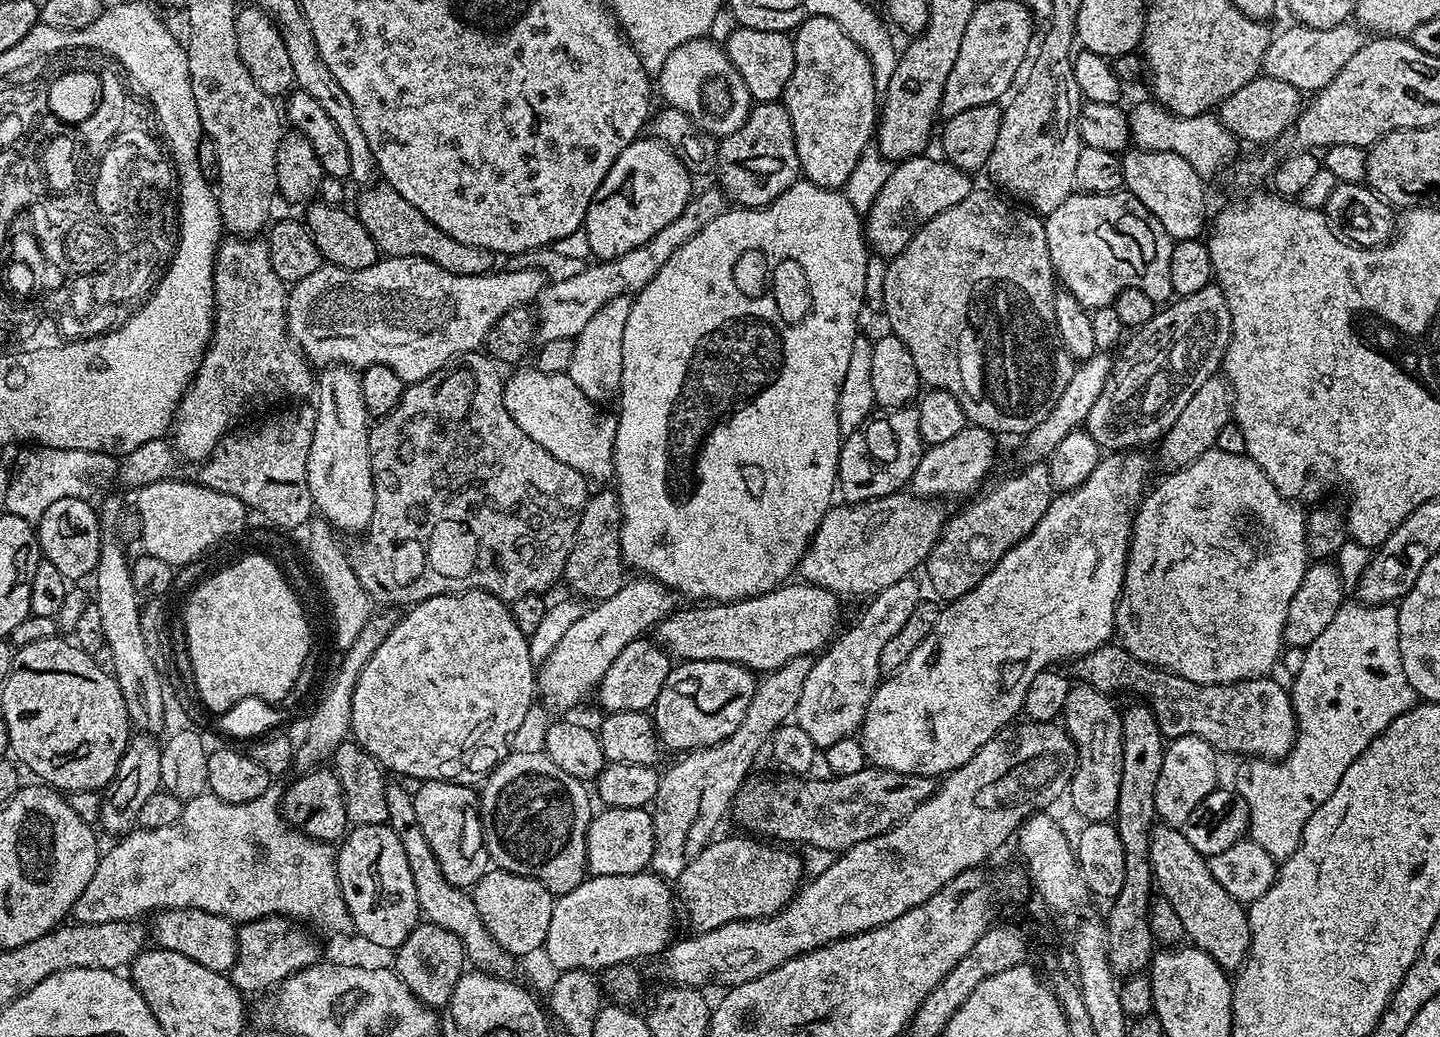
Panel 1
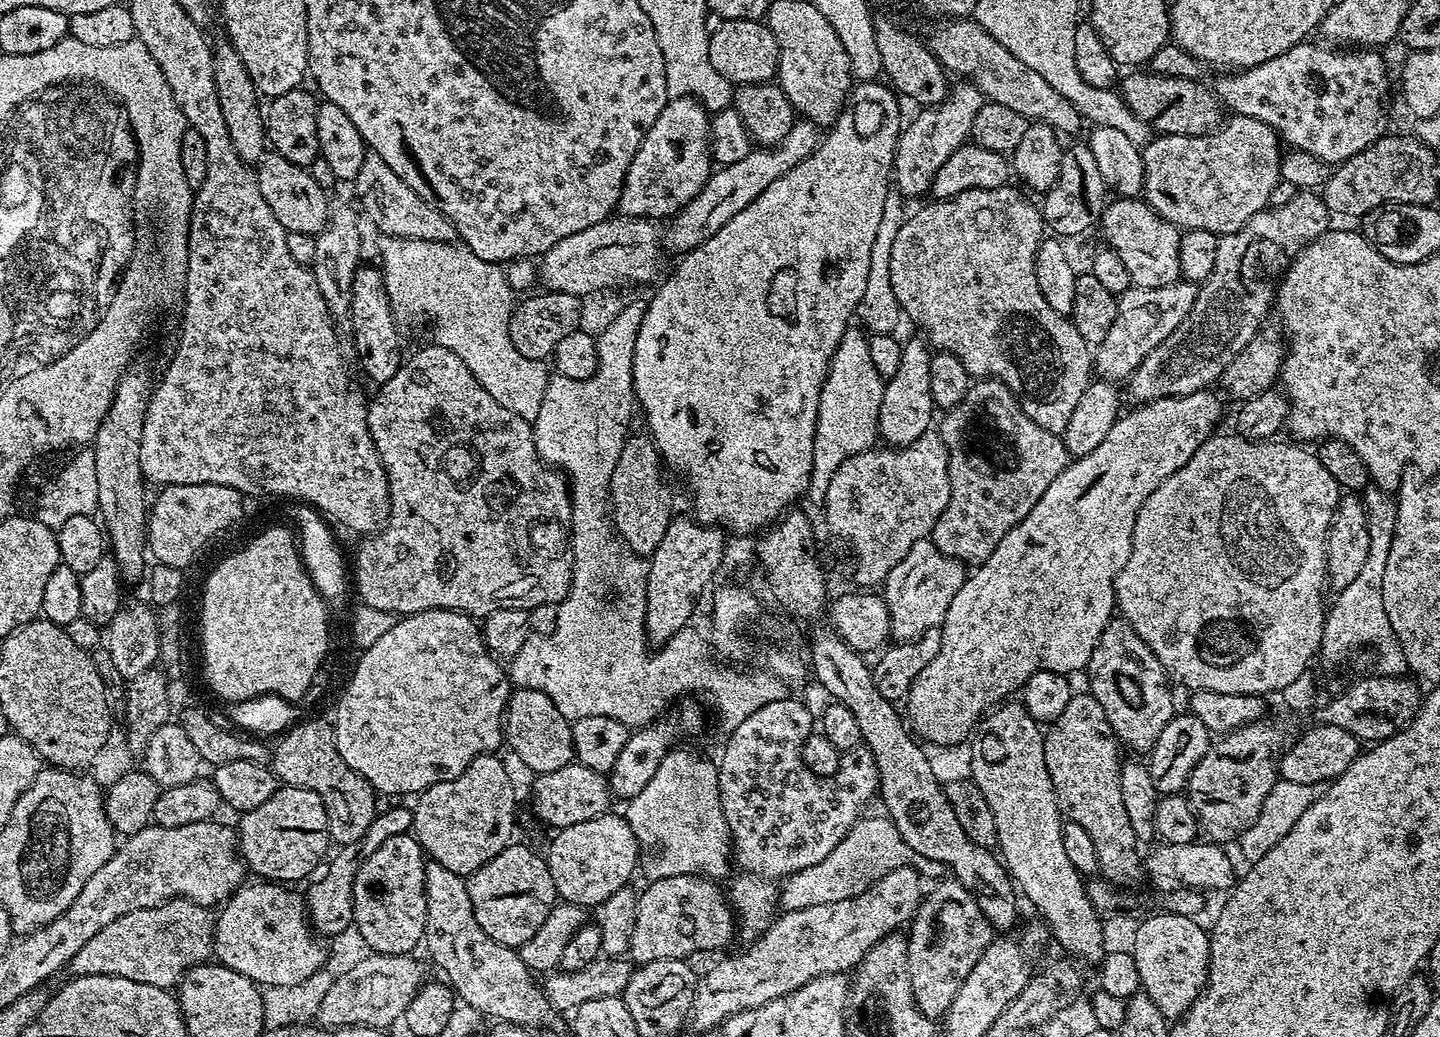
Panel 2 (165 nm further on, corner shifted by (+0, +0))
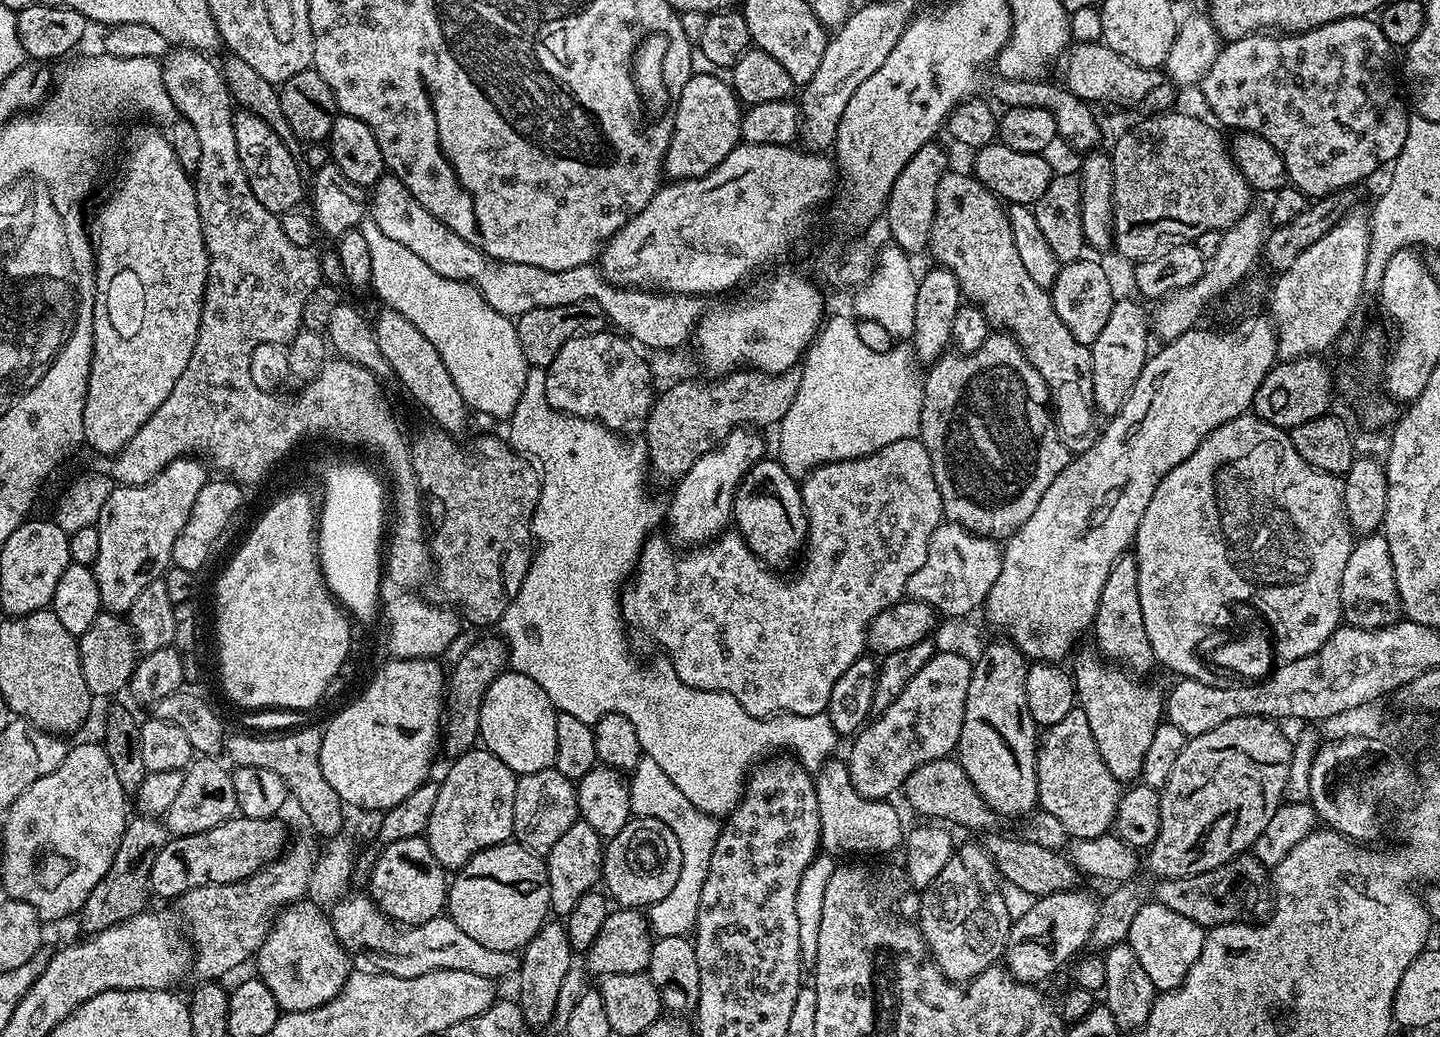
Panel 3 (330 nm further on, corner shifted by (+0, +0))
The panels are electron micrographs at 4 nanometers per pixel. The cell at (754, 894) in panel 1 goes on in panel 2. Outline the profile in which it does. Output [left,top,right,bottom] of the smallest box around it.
[627,876,734,965]

